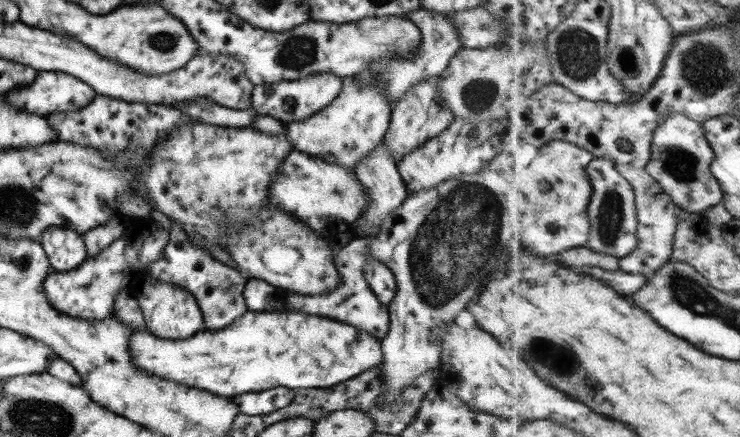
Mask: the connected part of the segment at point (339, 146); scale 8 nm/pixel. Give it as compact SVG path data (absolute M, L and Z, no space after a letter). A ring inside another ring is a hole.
M345 78L339 94L321 110L302 121L284 125L283 135L291 143L293 151L303 152L327 164L336 164L354 170L356 164L382 140L389 126L391 104L380 92L379 81L361 83L357 79Z

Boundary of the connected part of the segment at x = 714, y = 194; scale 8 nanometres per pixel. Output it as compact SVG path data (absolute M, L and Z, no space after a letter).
M677 112L670 114L662 126L654 132L653 153L646 171L662 184L663 190L671 195L673 202L688 212L701 214L711 206L723 204L724 192L711 165L716 154L706 137L701 122Z

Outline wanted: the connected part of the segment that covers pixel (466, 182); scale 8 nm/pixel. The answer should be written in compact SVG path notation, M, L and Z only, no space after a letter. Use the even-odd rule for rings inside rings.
M488 166L482 168L475 174L460 174L455 178L444 180L428 188L427 190L420 190L419 192L409 192L409 194L403 199L403 202L387 215L387 218L382 222L373 238L369 237L357 237L352 238L339 252L333 255L333 264L338 272L339 281L335 282L335 289L331 291L325 291L325 295L301 295L292 291L284 291L281 288L270 286L265 281L259 279L249 279L246 281L243 288L243 300L245 302L246 311L269 311L279 312L280 310L291 310L294 312L304 313L305 315L313 314L313 316L323 316L325 319L331 319L333 321L341 322L347 325L354 326L361 331L365 331L367 334L373 336L373 338L379 340L379 345L382 351L382 362L380 367L380 378L382 378L382 388L384 391L376 398L378 404L384 404L384 402L400 402L403 401L404 389L407 386L412 385L412 380L417 378L420 374L423 374L426 370L435 369L439 366L439 351L441 351L441 340L433 340L434 332L438 332L440 328L444 328L445 325L455 325L455 317L459 316L459 312L467 309L467 305L471 303L471 300L475 299L479 288L483 288L483 284L487 282L487 276L491 274L491 268L495 268L495 248L499 248L499 244L503 244L503 236L505 236L505 242L511 240L509 236L513 234L511 232L511 215L505 208L505 202L525 202L525 194L521 192L513 192L513 188L509 188L509 184L505 180L499 180L498 172L495 169L491 169ZM368 258L374 258L381 264L384 264L392 273L396 284L395 294L391 303L387 306L383 306L370 288L367 286L367 281L363 280L364 262Z

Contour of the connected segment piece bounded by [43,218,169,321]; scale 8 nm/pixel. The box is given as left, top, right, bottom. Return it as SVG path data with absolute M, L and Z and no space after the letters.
M142 218L140 224L134 226L125 221L121 237L111 242L107 248L104 248L99 254L89 256L75 268L65 272L49 272L43 280L43 293L49 301L49 305L57 311L71 319L82 319L87 321L101 321L107 319L112 314L113 300L117 292L125 289L127 292L137 290L139 282L138 274L143 271L146 264L153 262L158 256L161 256L163 247L168 243L169 235L156 222L151 222Z

